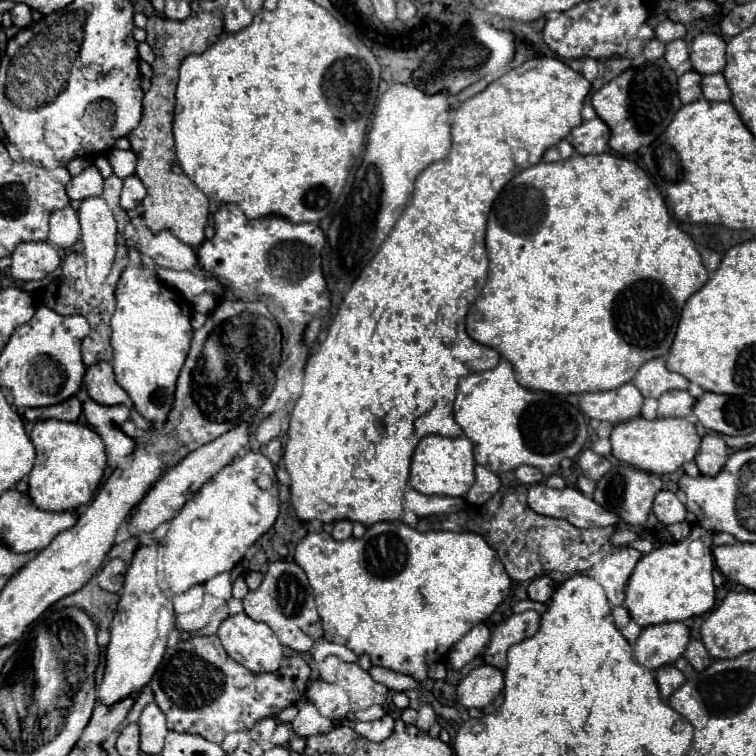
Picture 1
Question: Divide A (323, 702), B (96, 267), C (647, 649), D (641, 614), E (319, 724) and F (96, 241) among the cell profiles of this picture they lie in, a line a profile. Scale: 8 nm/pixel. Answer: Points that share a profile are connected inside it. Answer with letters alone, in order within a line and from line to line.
A
B F
C
D
E

